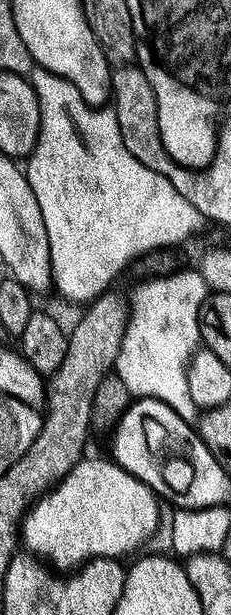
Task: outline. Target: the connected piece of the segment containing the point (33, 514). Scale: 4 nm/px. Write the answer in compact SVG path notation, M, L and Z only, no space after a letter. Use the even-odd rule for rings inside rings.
M92 458L89 462L81 460L55 488L47 491L27 511L22 520L24 542L33 550L29 550L33 555L49 558L56 566L76 568L94 558L120 560L123 554L138 549L155 532L156 521L160 518L160 506L156 502L159 501L152 489L125 472L115 461L103 462L100 458Z

